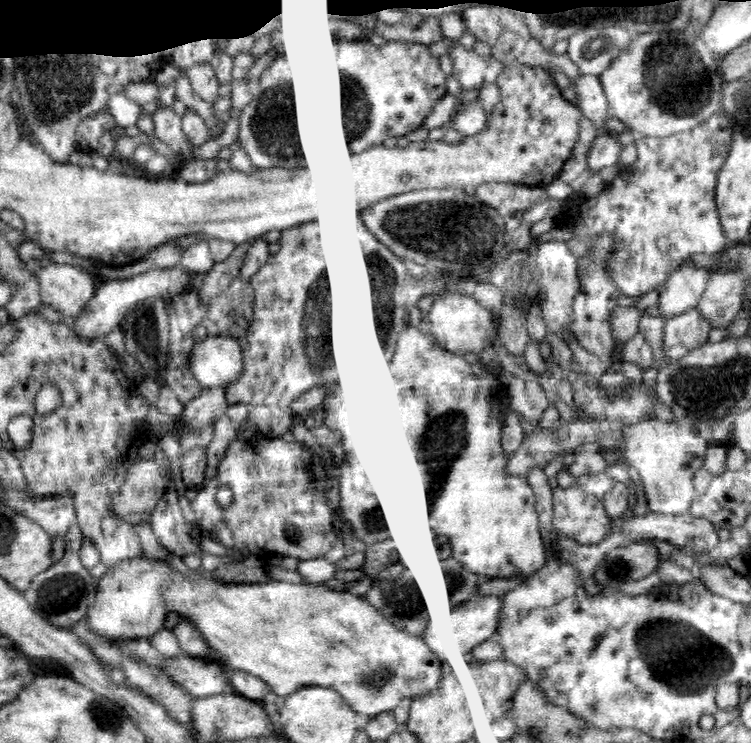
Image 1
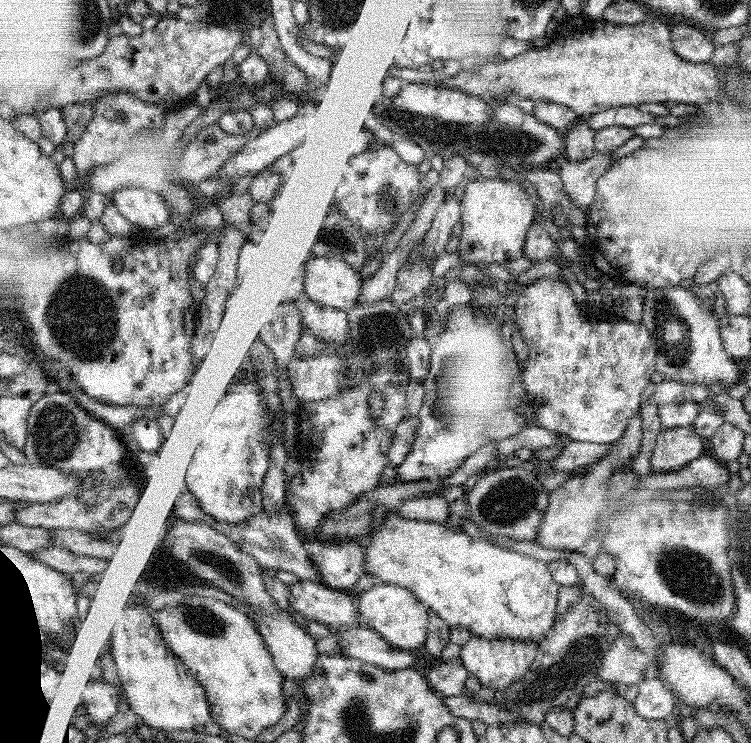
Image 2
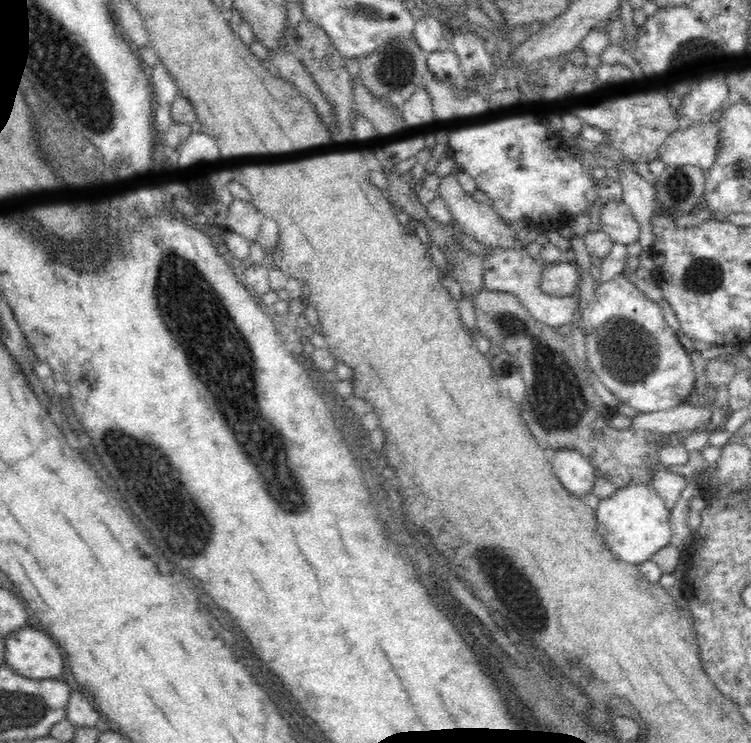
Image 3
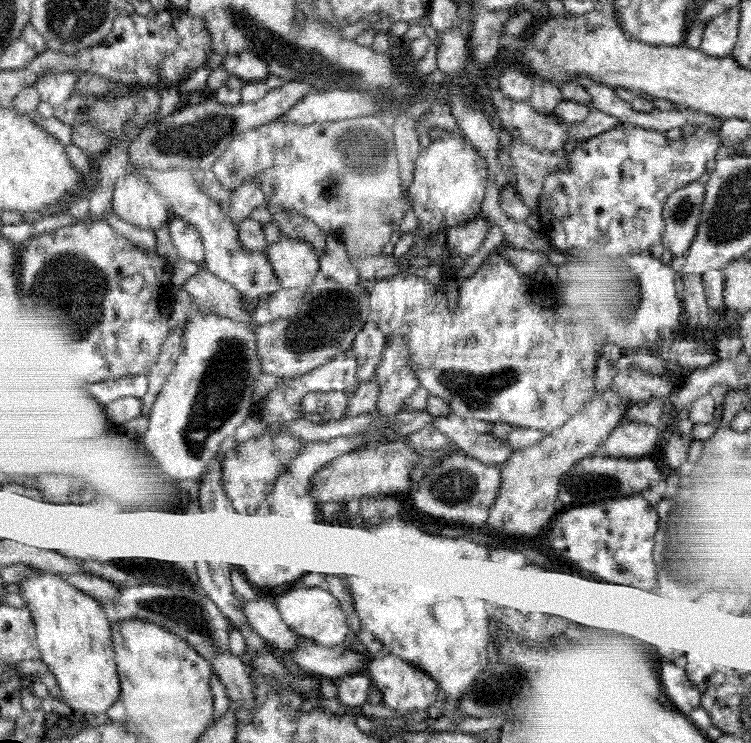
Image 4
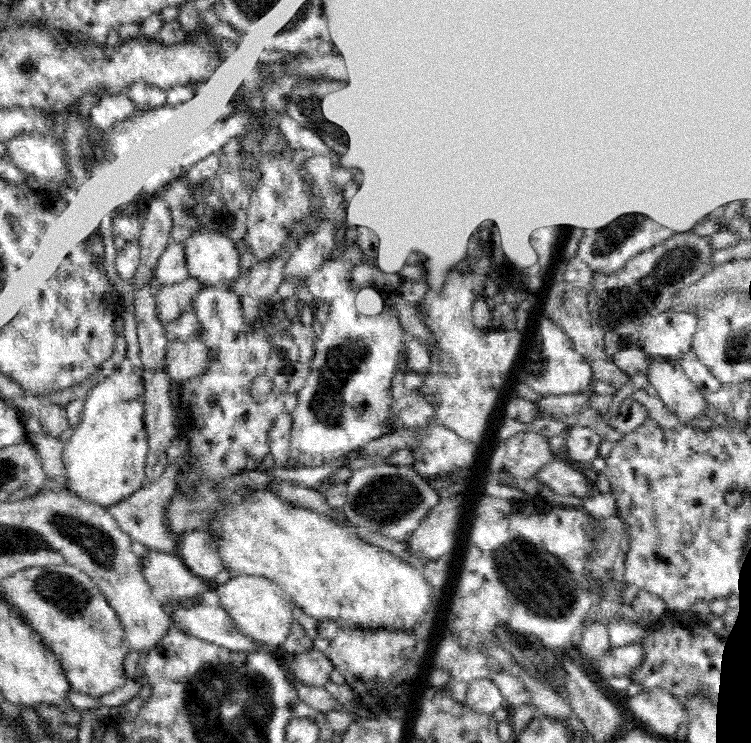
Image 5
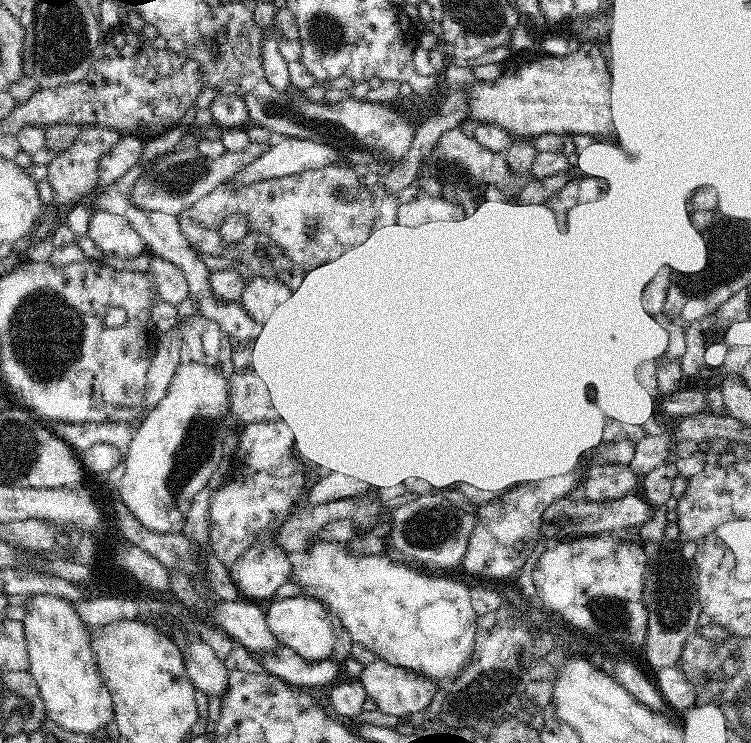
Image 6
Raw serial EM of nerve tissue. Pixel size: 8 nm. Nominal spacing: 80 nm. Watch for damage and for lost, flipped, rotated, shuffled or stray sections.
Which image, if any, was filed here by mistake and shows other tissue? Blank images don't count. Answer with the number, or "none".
3

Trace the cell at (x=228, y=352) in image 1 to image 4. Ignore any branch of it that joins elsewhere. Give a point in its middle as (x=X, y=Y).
(x=295, y=263)

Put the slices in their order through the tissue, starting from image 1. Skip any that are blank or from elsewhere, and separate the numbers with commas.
1, 5, 2, 6, 4

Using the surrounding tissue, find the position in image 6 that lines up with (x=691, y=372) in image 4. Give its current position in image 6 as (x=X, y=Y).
(x=671, y=419)

